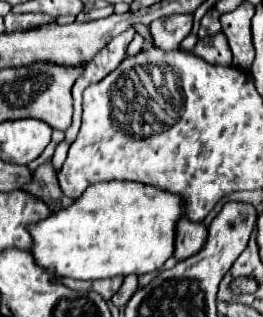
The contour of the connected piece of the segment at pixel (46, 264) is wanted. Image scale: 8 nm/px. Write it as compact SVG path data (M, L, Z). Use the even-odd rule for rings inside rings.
M101 182L99 186L89 186L71 206L61 208L43 222L27 228L33 238L31 254L39 268L75 280L103 280L119 274L155 272L173 256L175 218L181 216L183 202L179 202L175 194L163 194L163 190L155 190L155 186L139 186L137 182Z

